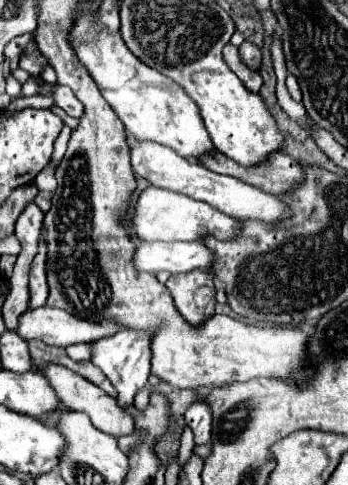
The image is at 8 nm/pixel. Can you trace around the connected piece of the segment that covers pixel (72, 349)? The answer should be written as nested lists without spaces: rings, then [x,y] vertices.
[[[72,344],[66,348],[66,354],[72,360],[90,360],[90,350],[86,344]]]

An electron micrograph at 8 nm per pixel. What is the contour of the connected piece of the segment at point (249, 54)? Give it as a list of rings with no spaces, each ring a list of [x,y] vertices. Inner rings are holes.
[[[242,42],[242,46],[240,46],[240,56],[242,56],[242,60],[248,64],[248,66],[252,66],[252,68],[260,68],[260,60],[262,60],[262,54],[260,54],[260,48],[258,46],[254,46],[252,42]]]

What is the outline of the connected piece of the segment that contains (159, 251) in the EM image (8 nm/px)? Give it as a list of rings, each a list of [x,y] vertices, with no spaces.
[[[136,240],[136,252],[134,252],[134,268],[138,272],[160,272],[168,270],[170,274],[178,272],[190,272],[194,268],[212,270],[212,252],[200,242],[160,242],[160,240]]]

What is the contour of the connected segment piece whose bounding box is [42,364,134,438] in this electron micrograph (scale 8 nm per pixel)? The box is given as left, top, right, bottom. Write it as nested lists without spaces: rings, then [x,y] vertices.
[[[46,364],[42,376],[48,380],[48,384],[54,388],[58,400],[70,408],[70,410],[78,410],[78,412],[84,412],[90,416],[92,424],[106,432],[106,434],[112,434],[112,436],[124,436],[124,434],[130,434],[134,430],[134,418],[128,414],[128,412],[122,412],[122,408],[118,408],[116,400],[112,396],[108,396],[102,388],[94,386],[92,382],[88,382],[86,378],[82,378],[80,374],[68,370],[66,366],[58,366],[58,364]]]

